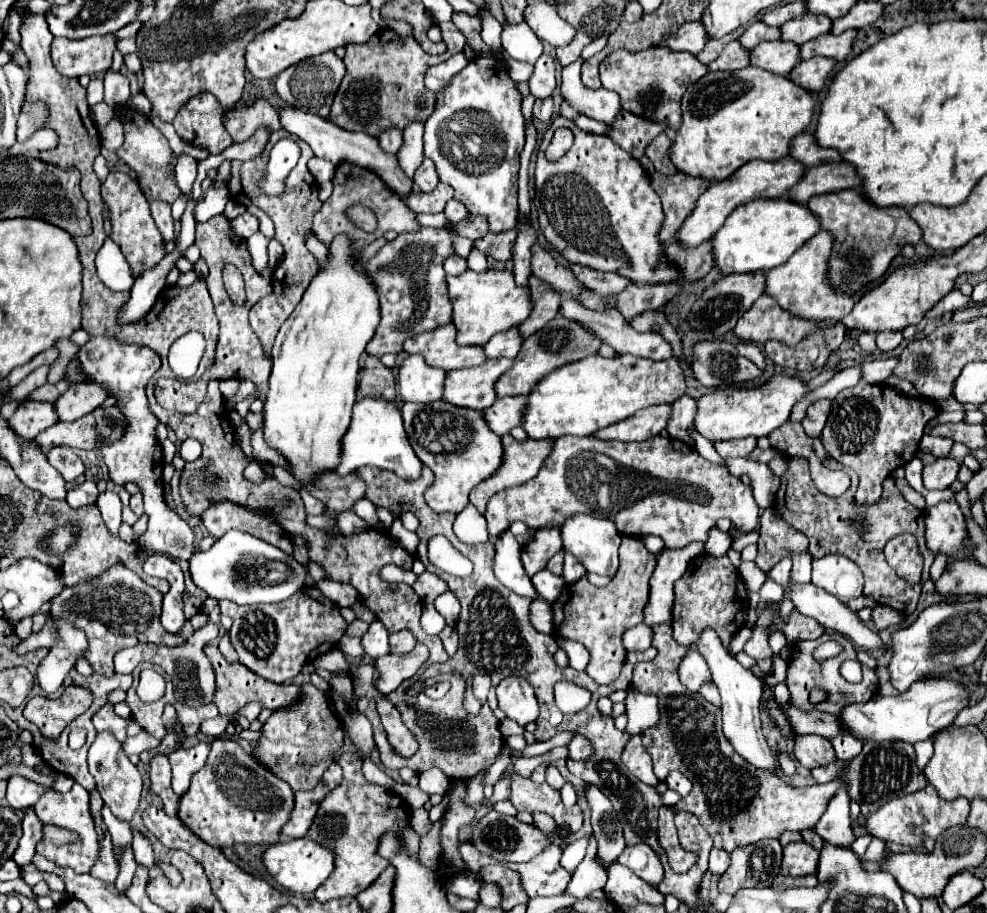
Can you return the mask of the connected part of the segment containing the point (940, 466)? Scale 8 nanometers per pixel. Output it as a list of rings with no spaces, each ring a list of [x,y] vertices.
[[[942,457],[936,459],[934,463],[924,465],[922,471],[922,481],[926,489],[946,489],[950,487],[950,483],[956,479],[958,475],[958,463],[950,457]]]

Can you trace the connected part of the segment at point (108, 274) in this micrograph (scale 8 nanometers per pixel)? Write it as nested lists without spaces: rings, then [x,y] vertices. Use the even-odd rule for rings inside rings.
[[[103,200],[104,231],[107,234],[104,245],[96,255],[96,269],[102,283],[114,291],[128,291],[134,285],[134,277],[130,265],[126,265],[124,255],[118,245],[114,245],[110,237],[111,225],[108,217],[108,206]]]

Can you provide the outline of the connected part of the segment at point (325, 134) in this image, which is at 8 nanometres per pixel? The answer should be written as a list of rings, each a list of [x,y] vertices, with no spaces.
[[[288,105],[280,107],[278,109],[278,115],[280,115],[282,129],[286,129],[288,133],[298,135],[302,141],[306,141],[312,147],[312,151],[314,151],[316,157],[322,157],[326,161],[332,161],[334,165],[340,165],[344,161],[350,161],[350,163],[356,163],[360,167],[366,167],[366,169],[374,171],[378,177],[382,177],[382,181],[402,201],[406,201],[406,191],[412,191],[412,179],[406,179],[406,175],[402,175],[402,169],[398,167],[398,157],[382,151],[382,147],[380,147],[380,143],[378,143],[376,137],[370,137],[366,133],[346,131],[346,129],[334,125],[332,121],[326,121],[326,119],[322,119],[318,115],[310,115],[310,113],[298,111],[296,107],[288,107]]]

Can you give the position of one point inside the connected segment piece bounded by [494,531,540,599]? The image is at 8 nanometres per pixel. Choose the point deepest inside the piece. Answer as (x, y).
(507, 567)

